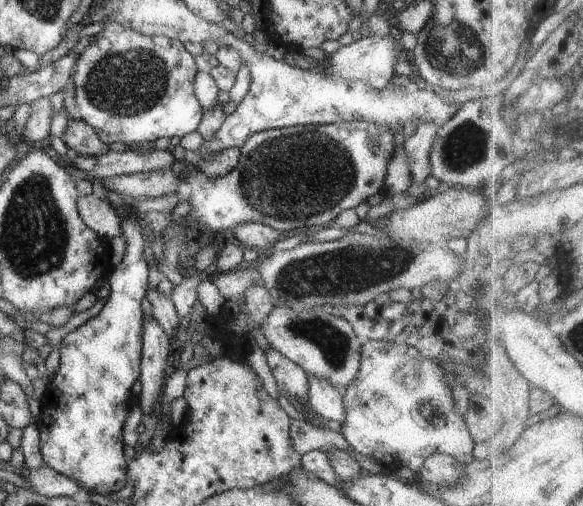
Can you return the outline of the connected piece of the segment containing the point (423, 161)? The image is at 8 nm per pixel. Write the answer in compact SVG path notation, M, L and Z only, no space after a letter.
M421 121L416 127L415 134L406 137L403 146L408 156L412 180L419 184L432 174L430 152L440 126L434 122Z

